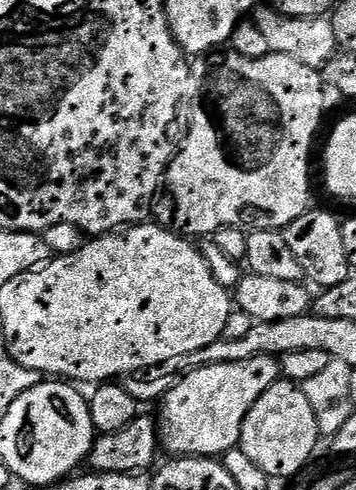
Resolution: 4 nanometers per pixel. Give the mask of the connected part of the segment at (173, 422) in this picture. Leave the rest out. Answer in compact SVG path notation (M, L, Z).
M261 354L252 360L199 367L183 382L176 383L162 402L164 446L174 456L217 459L241 443L242 429L250 410L280 381L280 362L277 357Z

